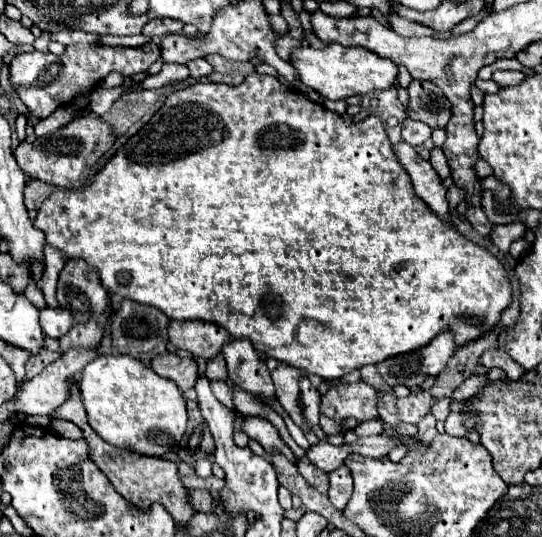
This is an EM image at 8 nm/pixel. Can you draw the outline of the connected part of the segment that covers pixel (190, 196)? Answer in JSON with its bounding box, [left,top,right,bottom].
[34,72,512,380]

